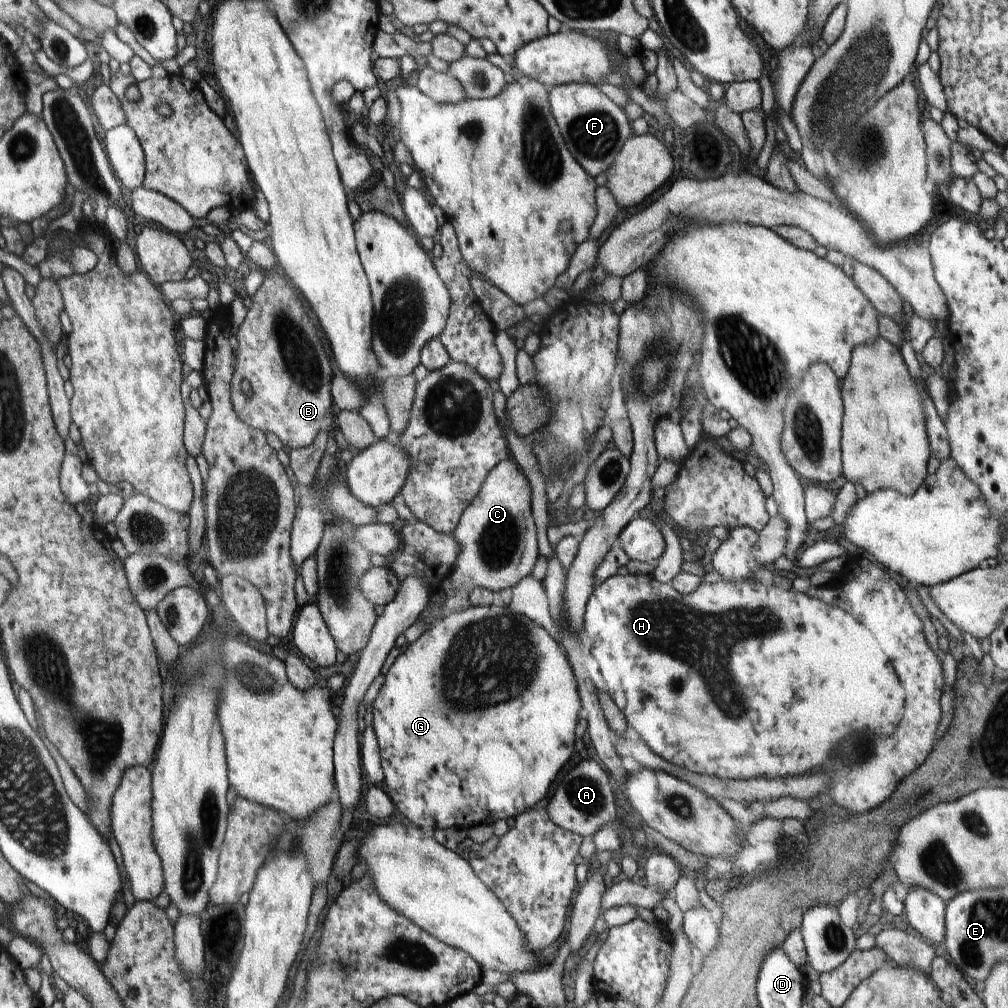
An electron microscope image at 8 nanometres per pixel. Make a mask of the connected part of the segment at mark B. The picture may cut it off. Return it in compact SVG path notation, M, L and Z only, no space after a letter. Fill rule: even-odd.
M267 275L251 298L252 306L235 335L239 342L231 380L231 401L244 424L276 434L284 446L308 448L320 431L332 431L330 406L334 374L330 356L318 336L318 328L307 316L302 295L288 278ZM248 380L252 396L240 392L240 382Z

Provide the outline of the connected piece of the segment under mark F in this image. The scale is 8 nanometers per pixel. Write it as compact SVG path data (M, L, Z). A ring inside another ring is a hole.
M570 83L548 88L552 114L558 123L565 145L584 170L596 178L604 174L615 161L624 143L634 134L632 121L592 83Z

